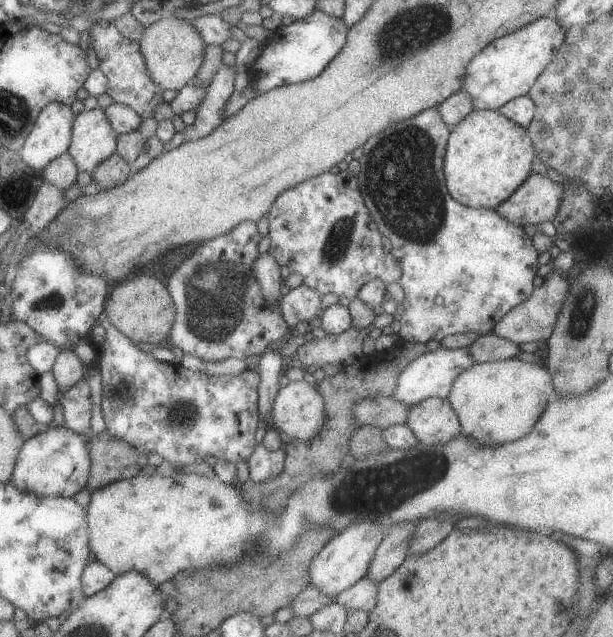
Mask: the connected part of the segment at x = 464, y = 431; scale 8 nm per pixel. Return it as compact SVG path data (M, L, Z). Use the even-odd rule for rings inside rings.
M512 357L503 361L474 363L463 370L451 384L447 399L455 410L461 434L478 446L498 446L526 436L552 398L553 382L545 365L525 363Z

